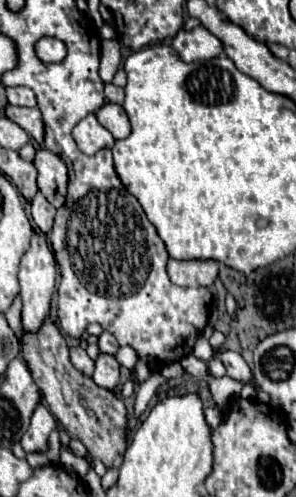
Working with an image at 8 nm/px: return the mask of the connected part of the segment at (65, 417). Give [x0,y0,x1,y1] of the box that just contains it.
[22,318,128,468]

